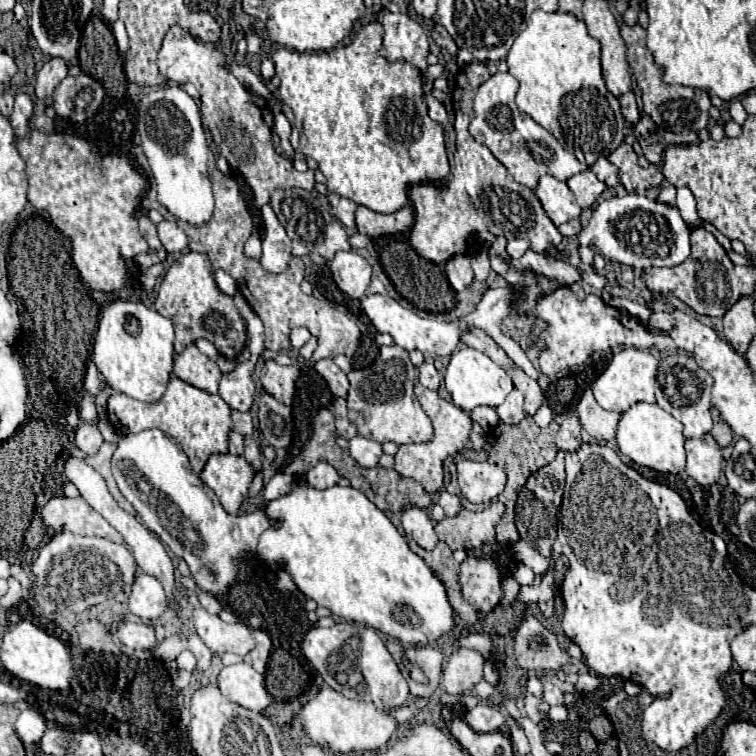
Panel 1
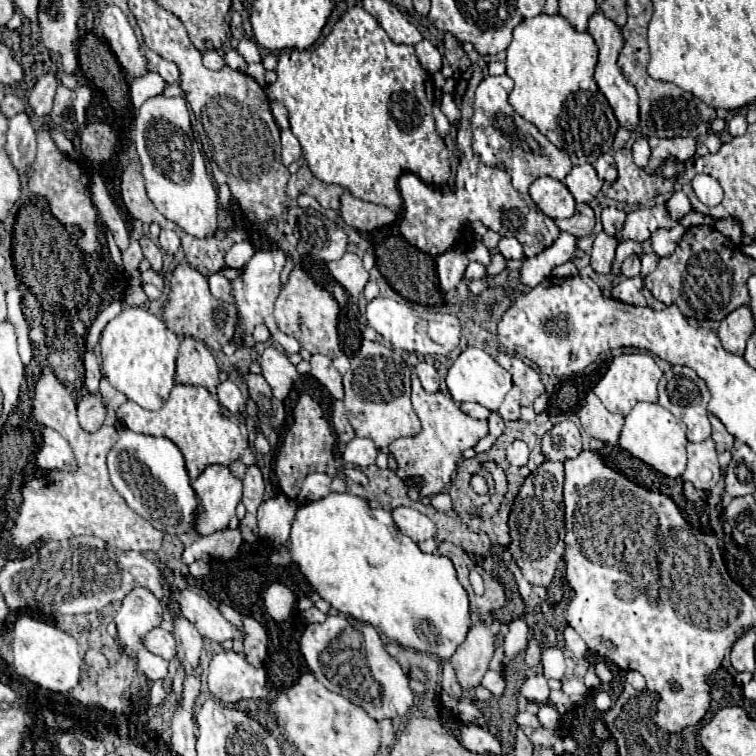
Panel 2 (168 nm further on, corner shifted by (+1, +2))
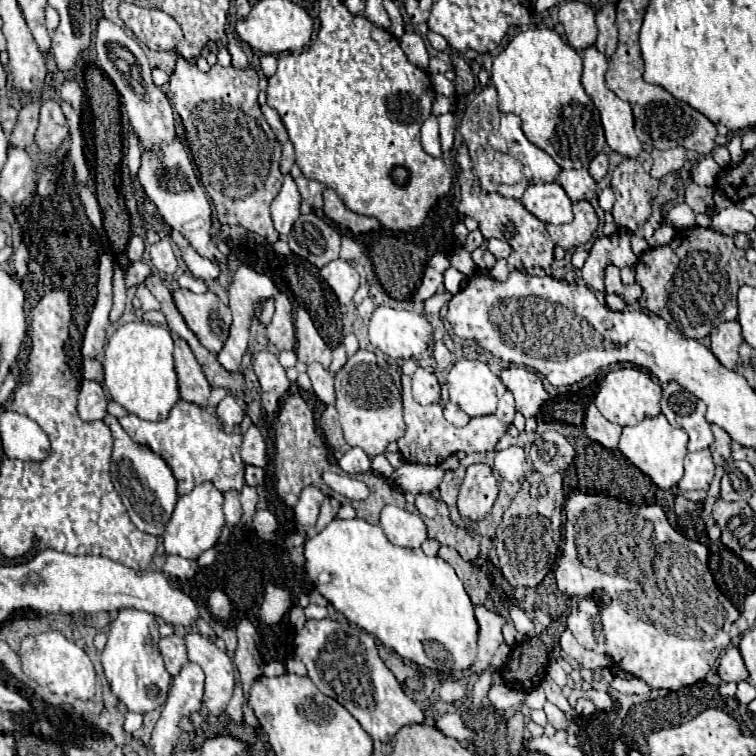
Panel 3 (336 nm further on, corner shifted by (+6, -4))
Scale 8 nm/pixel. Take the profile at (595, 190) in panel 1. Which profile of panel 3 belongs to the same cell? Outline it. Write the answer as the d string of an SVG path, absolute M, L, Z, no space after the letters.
M570 169L570 171L560 171L556 183L566 191L570 201L580 201L580 199L594 199L598 195L598 183L590 177L588 169Z

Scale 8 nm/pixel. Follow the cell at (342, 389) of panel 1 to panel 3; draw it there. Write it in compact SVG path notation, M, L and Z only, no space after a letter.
M310 363L308 365L308 377L312 381L312 389L314 389L316 397L326 405L334 405L336 403L334 375L330 371L326 371L320 363Z

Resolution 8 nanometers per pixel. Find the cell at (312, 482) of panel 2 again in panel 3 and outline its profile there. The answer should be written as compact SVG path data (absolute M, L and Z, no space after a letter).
M314 485L304 487L304 491L300 493L300 499L298 499L298 505L294 507L294 517L300 530L308 534L314 533L318 509L320 509L322 501L324 501L324 493L318 487L314 487Z

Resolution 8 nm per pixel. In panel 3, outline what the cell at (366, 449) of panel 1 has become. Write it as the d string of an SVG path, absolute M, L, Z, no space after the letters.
M352 447L340 461L338 465L350 473L350 475L358 475L358 473L366 473L370 469L370 457L360 449L360 447Z

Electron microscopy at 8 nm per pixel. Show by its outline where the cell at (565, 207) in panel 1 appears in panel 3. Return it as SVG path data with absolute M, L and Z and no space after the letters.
M558 183L530 185L522 195L522 205L544 223L562 225L572 221L572 201Z

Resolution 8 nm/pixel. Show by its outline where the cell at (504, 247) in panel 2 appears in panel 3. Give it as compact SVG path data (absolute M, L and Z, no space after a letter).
M488 239L488 251L496 259L506 259L512 253L512 247L506 241L500 241L500 239Z

